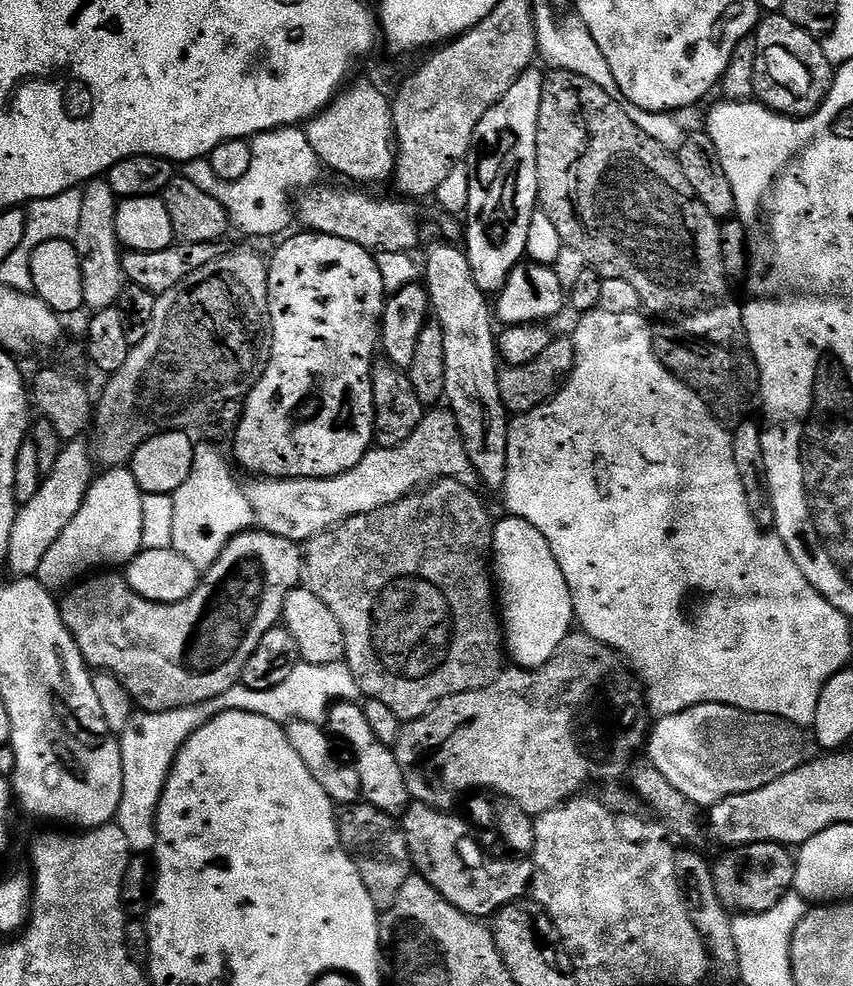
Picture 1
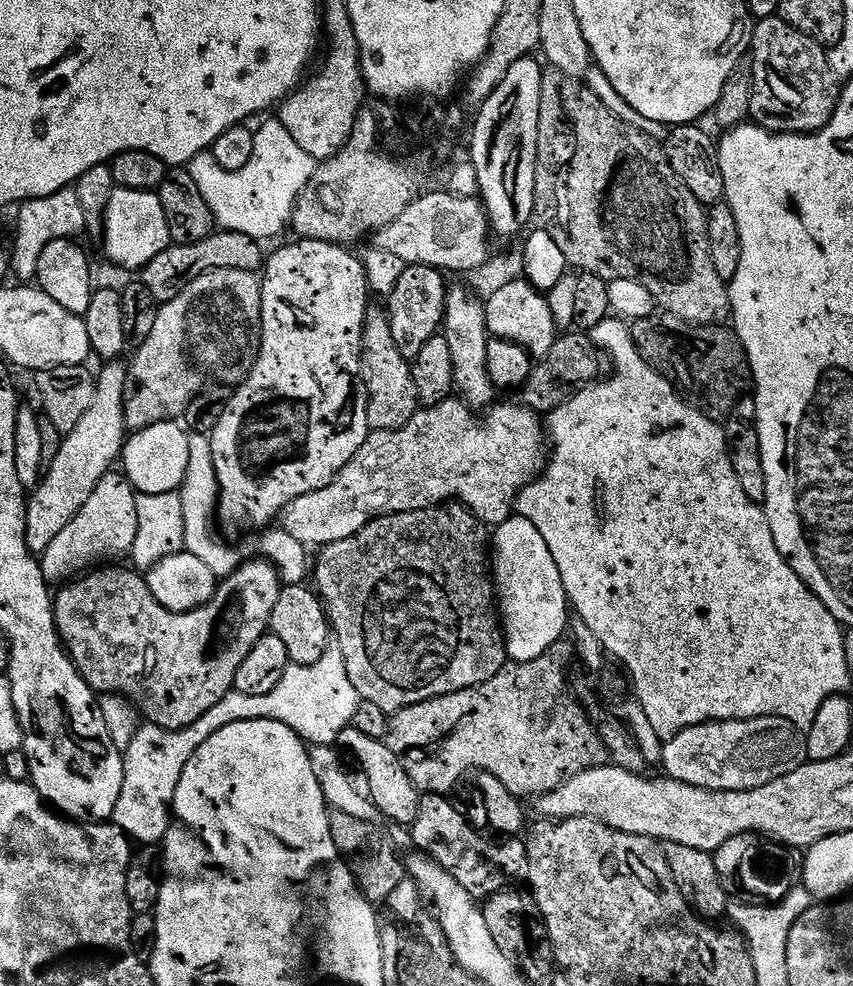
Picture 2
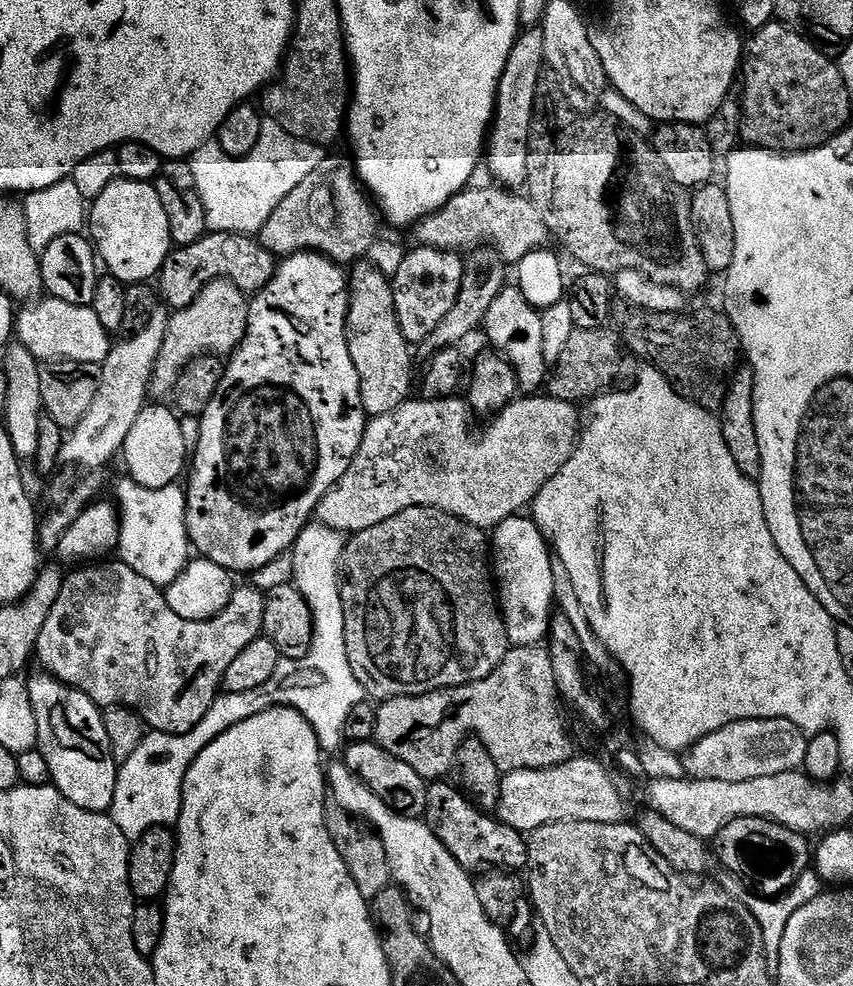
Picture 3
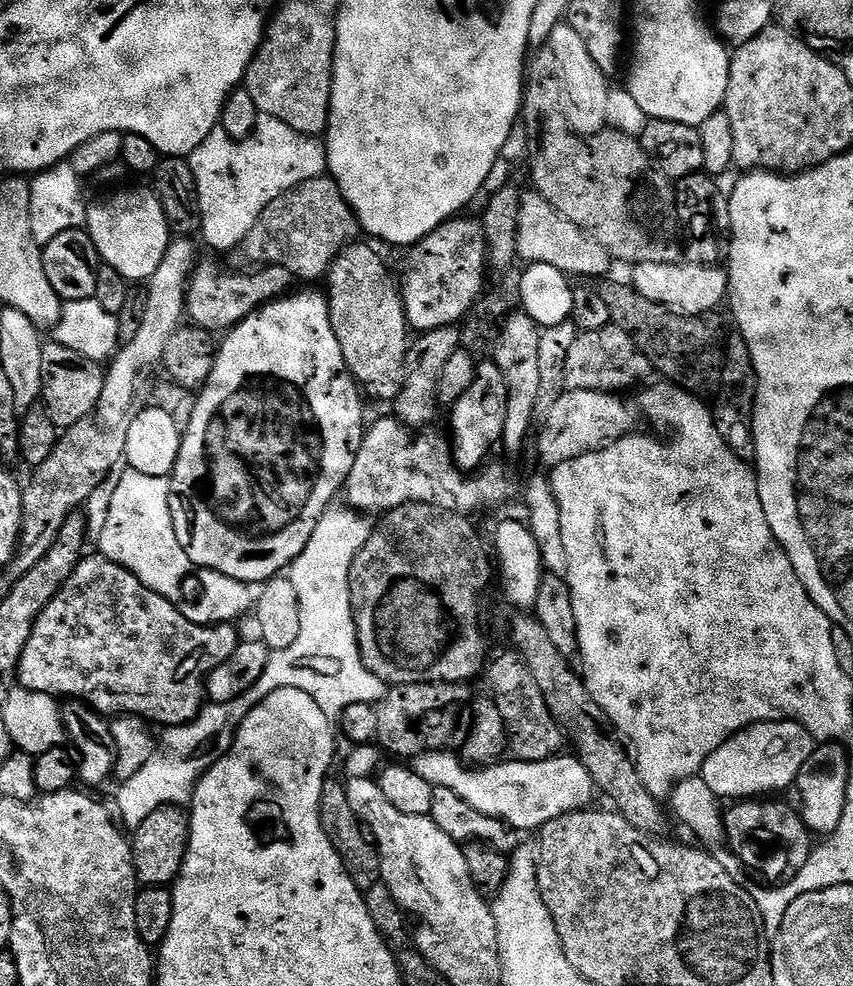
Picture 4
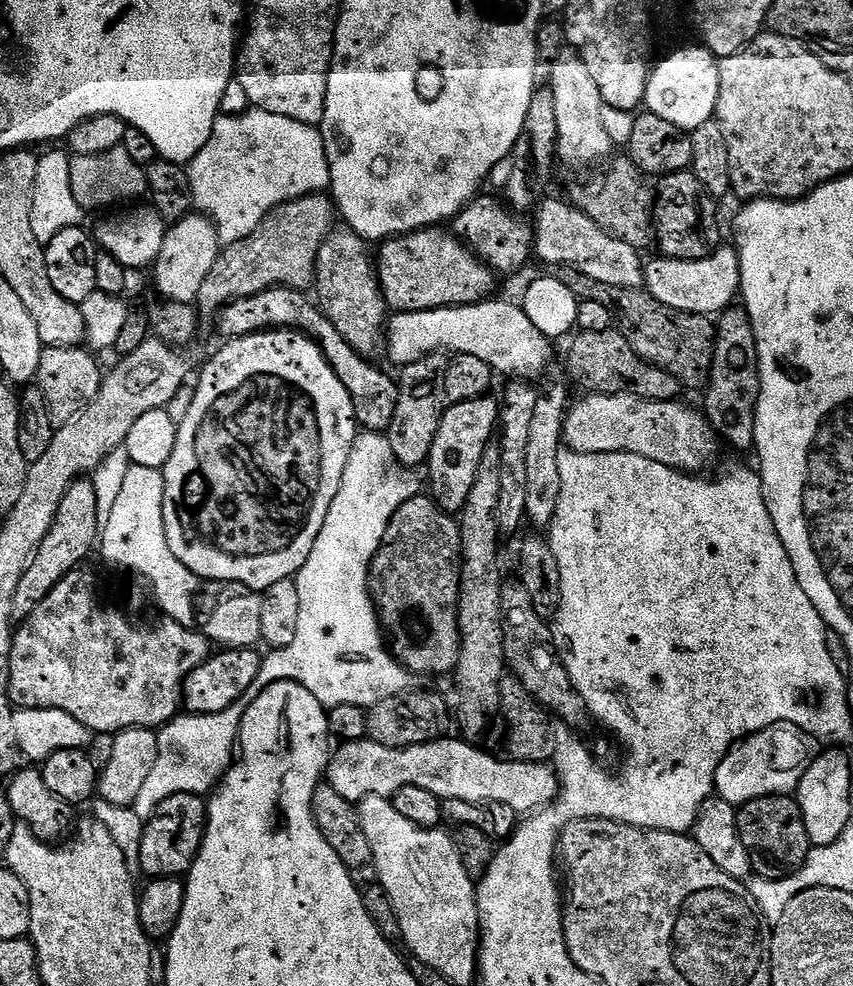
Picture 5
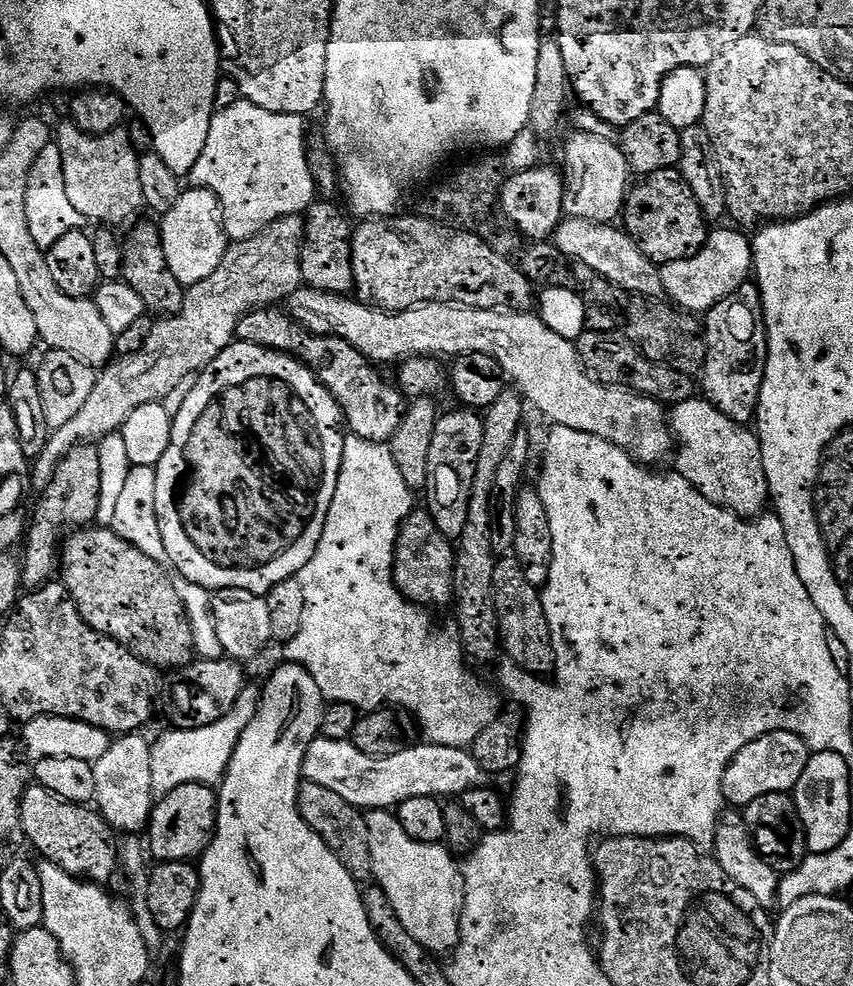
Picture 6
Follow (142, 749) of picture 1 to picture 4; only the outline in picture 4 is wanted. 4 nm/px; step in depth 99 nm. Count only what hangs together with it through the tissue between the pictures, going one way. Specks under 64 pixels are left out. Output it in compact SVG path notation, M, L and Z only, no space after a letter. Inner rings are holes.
M333 506L327 508L322 514L318 526L314 526L314 534L310 534L310 542L306 542L306 550L302 550L302 554L298 554L298 558L286 572L288 579L294 582L294 591L298 593L298 606L302 610L302 630L298 633L294 646L290 646L290 650L271 653L266 670L262 672L262 678L258 678L258 682L254 682L254 686L250 686L250 690L246 690L246 694L225 704L209 703L201 708L200 714L195 720L169 727L165 731L168 733L157 739L154 754L150 754L150 762L146 762L146 766L142 766L142 770L138 770L138 774L134 774L134 778L123 781L119 785L120 793L116 796L117 809L115 808L115 811L118 813L119 823L125 829L135 830L138 826L142 826L142 822L146 822L146 818L150 818L150 814L154 814L154 810L159 808L191 805L192 789L195 788L200 777L232 749L237 732L245 718L252 713L252 709L257 708L266 697L274 694L279 688L293 688L310 694L310 698L314 698L314 702L318 702L318 706L322 706L324 713L333 718L339 717L340 713L355 704L377 705L380 703L380 699L386 691L386 685L364 665L360 657L358 634L350 602L350 586L348 585L350 566L356 555L362 550L362 546L366 546L366 542L372 537L373 525L368 524L368 520L367 515L347 506L341 506L341 508Z

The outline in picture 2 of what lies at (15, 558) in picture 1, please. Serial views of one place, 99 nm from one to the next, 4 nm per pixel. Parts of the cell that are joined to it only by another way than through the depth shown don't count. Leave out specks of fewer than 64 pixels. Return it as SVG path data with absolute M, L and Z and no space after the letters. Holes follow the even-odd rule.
M108 362L103 367L96 376L94 402L90 402L90 410L86 410L82 422L61 439L54 462L27 497L26 542L33 554L43 554L46 546L50 546L50 542L70 526L78 510L86 506L90 494L94 494L94 486L102 482L107 472L113 471L115 464L112 463L121 459L126 443L124 391L128 385L128 369L120 362Z

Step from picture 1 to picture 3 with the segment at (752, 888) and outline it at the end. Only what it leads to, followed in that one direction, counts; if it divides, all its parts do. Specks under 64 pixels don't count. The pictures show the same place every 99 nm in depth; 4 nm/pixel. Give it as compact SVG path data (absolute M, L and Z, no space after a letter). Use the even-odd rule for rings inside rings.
M734 818L734 822L726 822L726 826L722 826L722 830L714 838L714 856L715 859L716 856L720 859L718 864L721 869L740 876L761 897L775 898L787 892L803 872L809 871L814 852L810 846L808 849L808 840L809 837L805 833L795 832L766 818Z

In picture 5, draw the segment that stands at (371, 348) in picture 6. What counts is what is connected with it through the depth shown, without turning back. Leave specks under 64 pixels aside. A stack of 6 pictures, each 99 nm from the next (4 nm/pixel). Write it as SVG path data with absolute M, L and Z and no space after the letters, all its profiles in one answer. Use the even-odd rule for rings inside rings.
M489 298L478 304L458 304L451 308L427 308L421 312L396 312L386 325L386 352L397 366L413 364L433 354L474 354L482 358L497 373L505 372L508 378L536 378L552 360L553 341L530 322L519 303Z

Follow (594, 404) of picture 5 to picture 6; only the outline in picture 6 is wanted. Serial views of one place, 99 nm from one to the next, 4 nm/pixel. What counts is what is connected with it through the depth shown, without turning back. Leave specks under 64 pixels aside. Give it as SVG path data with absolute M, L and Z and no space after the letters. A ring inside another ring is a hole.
M693 398L671 409L670 431L678 445L675 471L709 502L745 518L755 518L769 507L760 438L751 427L734 422L706 398Z

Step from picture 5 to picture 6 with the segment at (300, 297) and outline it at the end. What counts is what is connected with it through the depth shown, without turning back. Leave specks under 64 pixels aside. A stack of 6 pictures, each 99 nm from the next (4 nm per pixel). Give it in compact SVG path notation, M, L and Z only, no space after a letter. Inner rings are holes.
M280 306L255 308L246 314L236 327L236 340L275 352L287 352L296 360L301 360L336 399L351 435L366 438L366 442L388 444L394 434L398 434L398 426L402 426L404 416L408 413L409 401L399 387L393 381L391 384L380 373L383 371L373 361L367 360L357 348L350 346L350 342L337 336L314 334Z

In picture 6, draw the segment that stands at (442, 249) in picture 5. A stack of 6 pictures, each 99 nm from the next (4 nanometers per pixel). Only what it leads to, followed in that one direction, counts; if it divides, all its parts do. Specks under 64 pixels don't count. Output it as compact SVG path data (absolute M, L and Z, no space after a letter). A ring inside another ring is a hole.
M393 214L368 218L355 225L352 234L352 261L354 262L355 291L361 301L386 312L401 312L419 304L446 302L465 304L471 308L494 308L509 312L527 312L534 304L534 285L519 263L496 251L483 236L456 226L445 226L435 219Z

